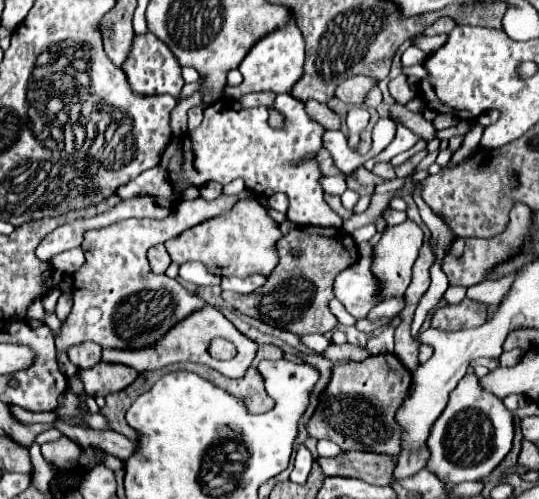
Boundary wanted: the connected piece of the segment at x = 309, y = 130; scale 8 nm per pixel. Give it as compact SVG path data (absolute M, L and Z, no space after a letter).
M278 94L274 108L286 116L286 126L274 130L268 126L268 106L244 108L238 100L220 98L204 110L202 124L184 136L186 160L182 164L182 176L174 176L176 182L190 182L202 186L210 180L228 184L242 178L246 190L257 197L269 196L269 192L284 192L288 196L288 218L300 226L342 226L336 212L324 202L324 190L320 184L322 172L316 162L318 150L322 150L324 126L320 126L308 112L304 102L290 94Z

